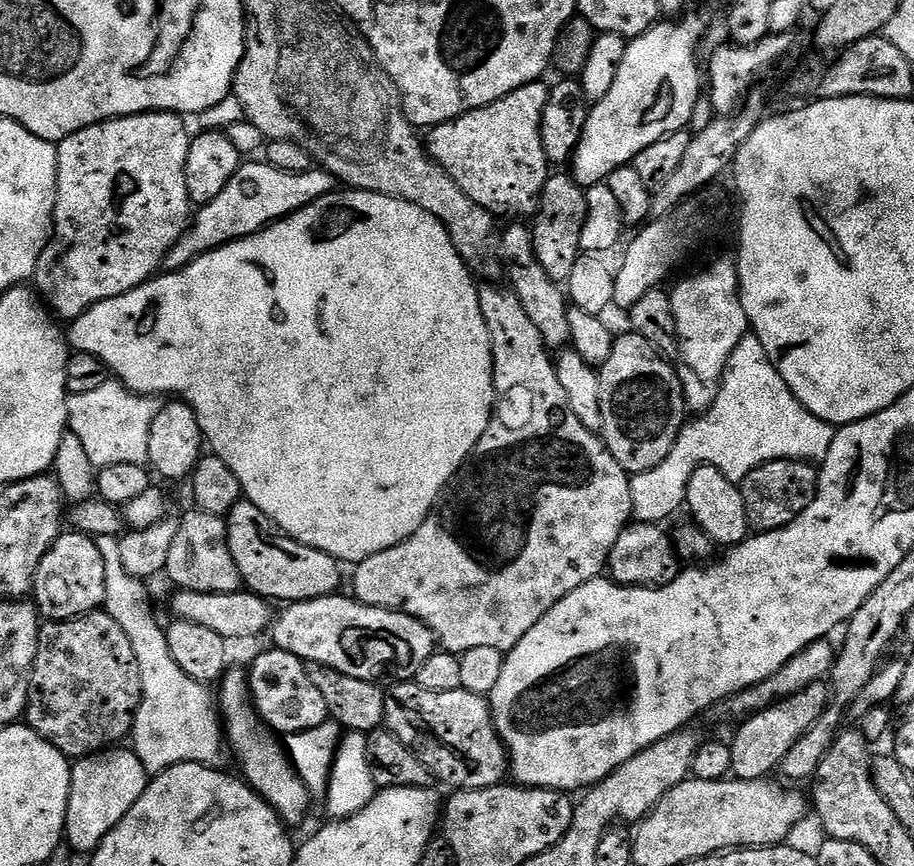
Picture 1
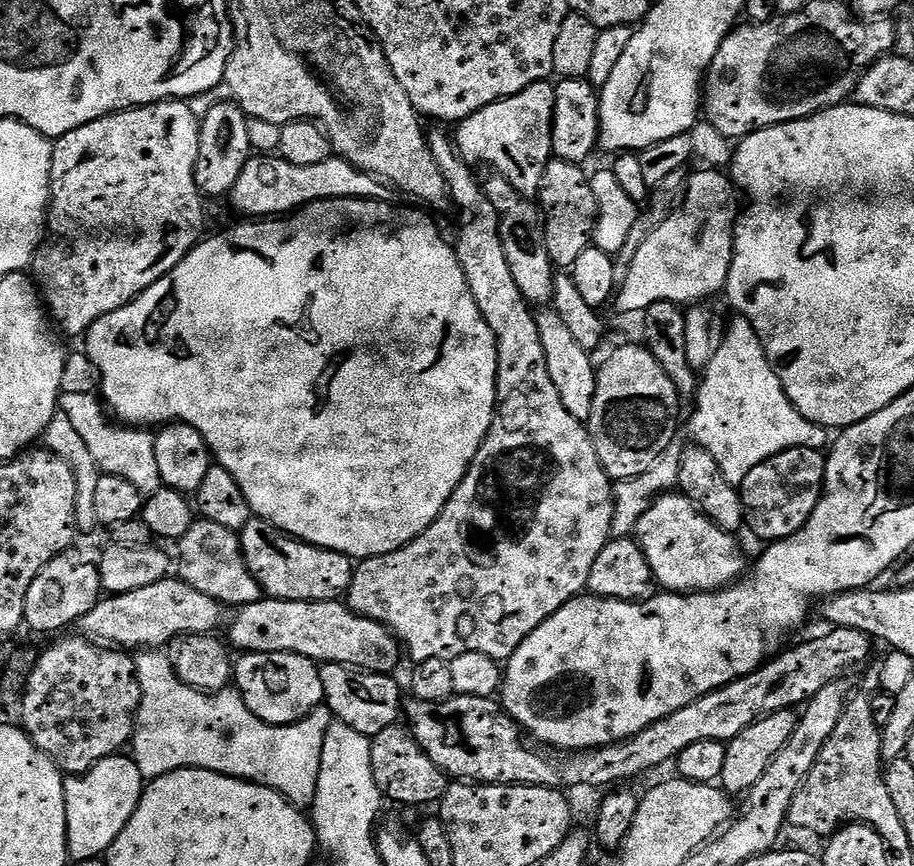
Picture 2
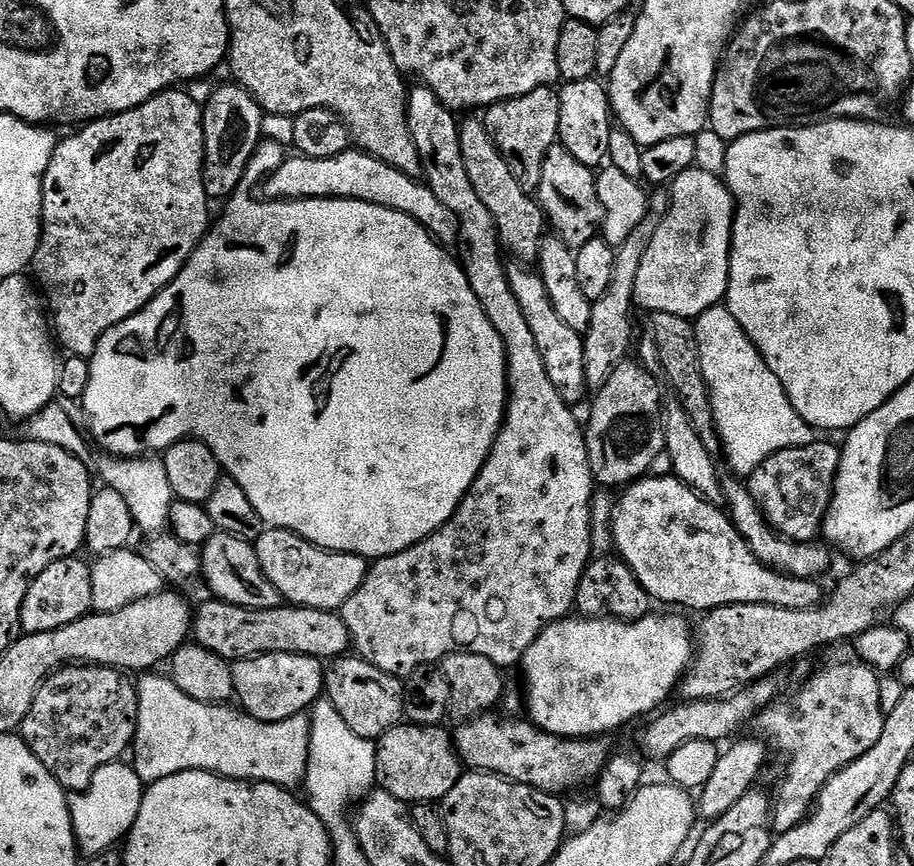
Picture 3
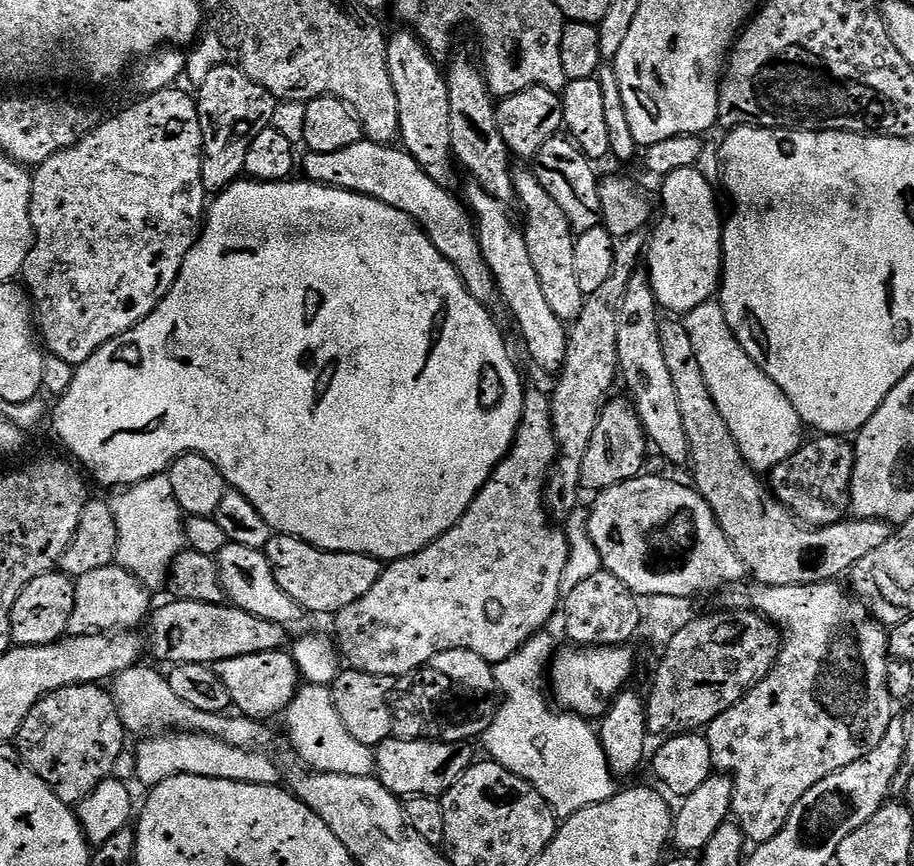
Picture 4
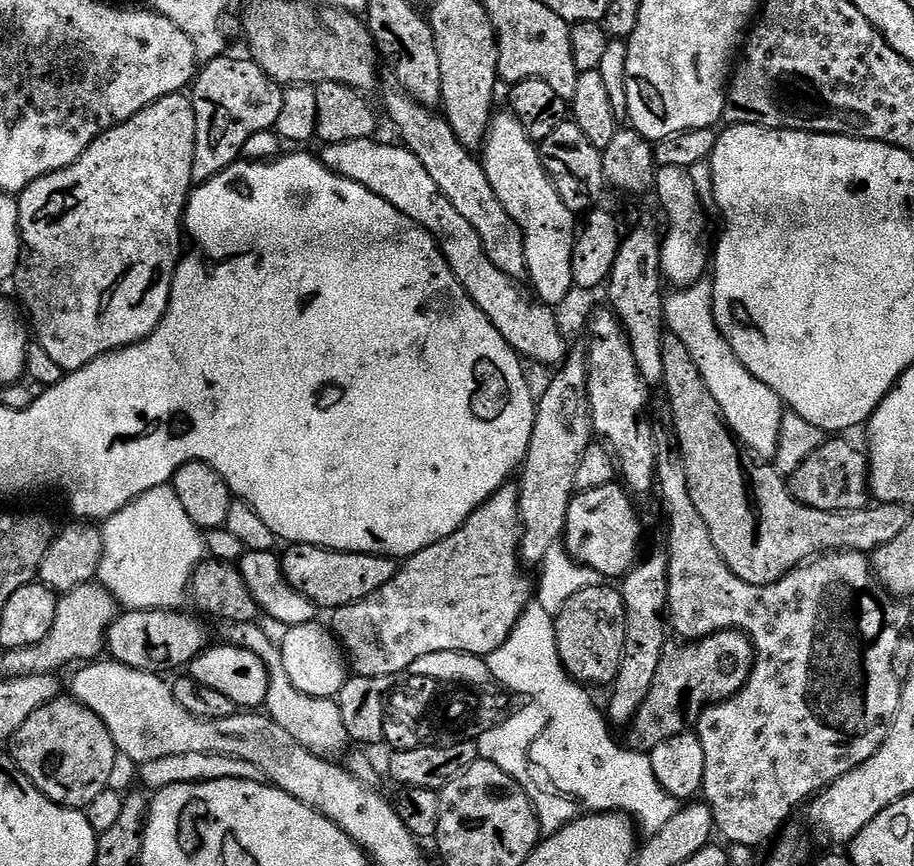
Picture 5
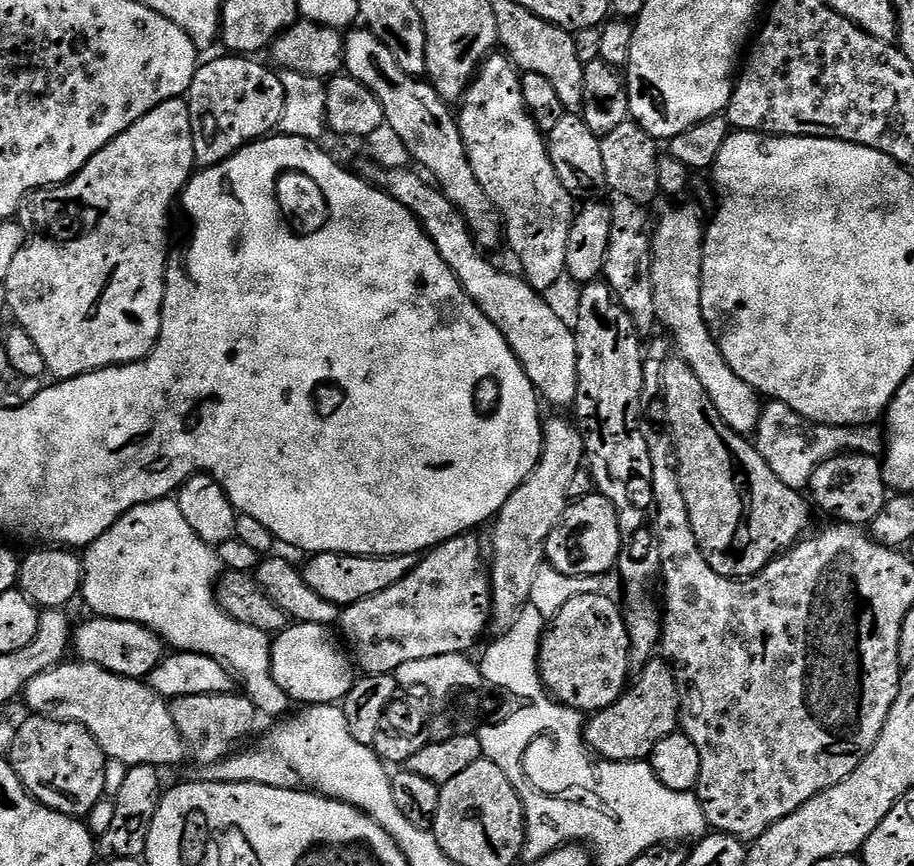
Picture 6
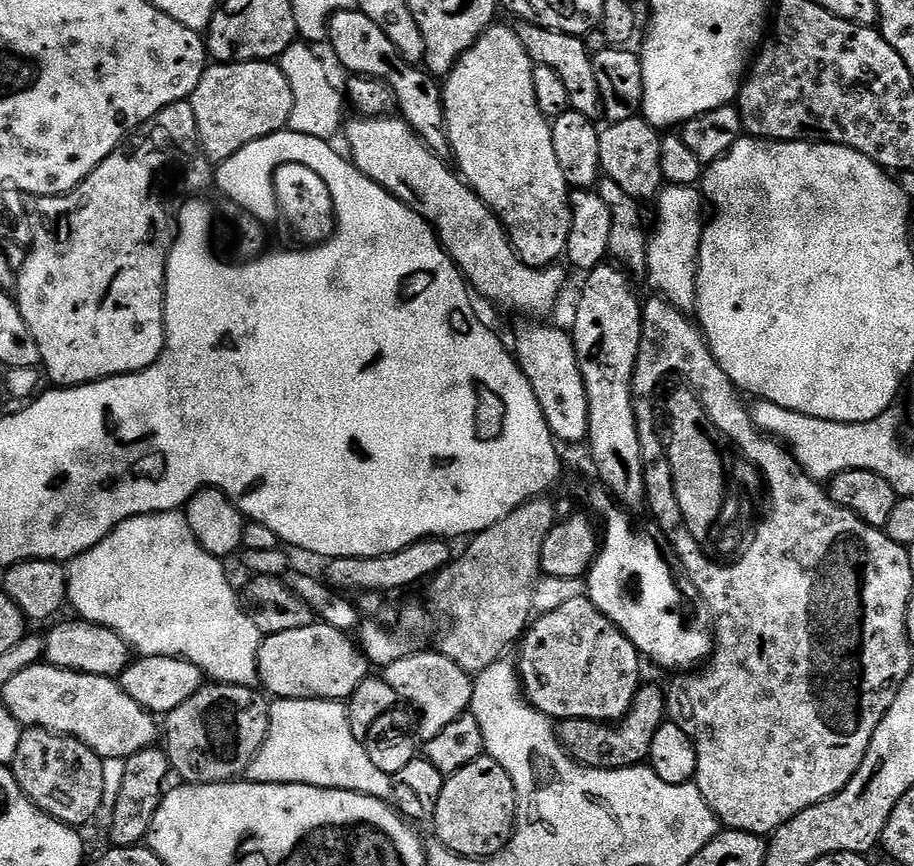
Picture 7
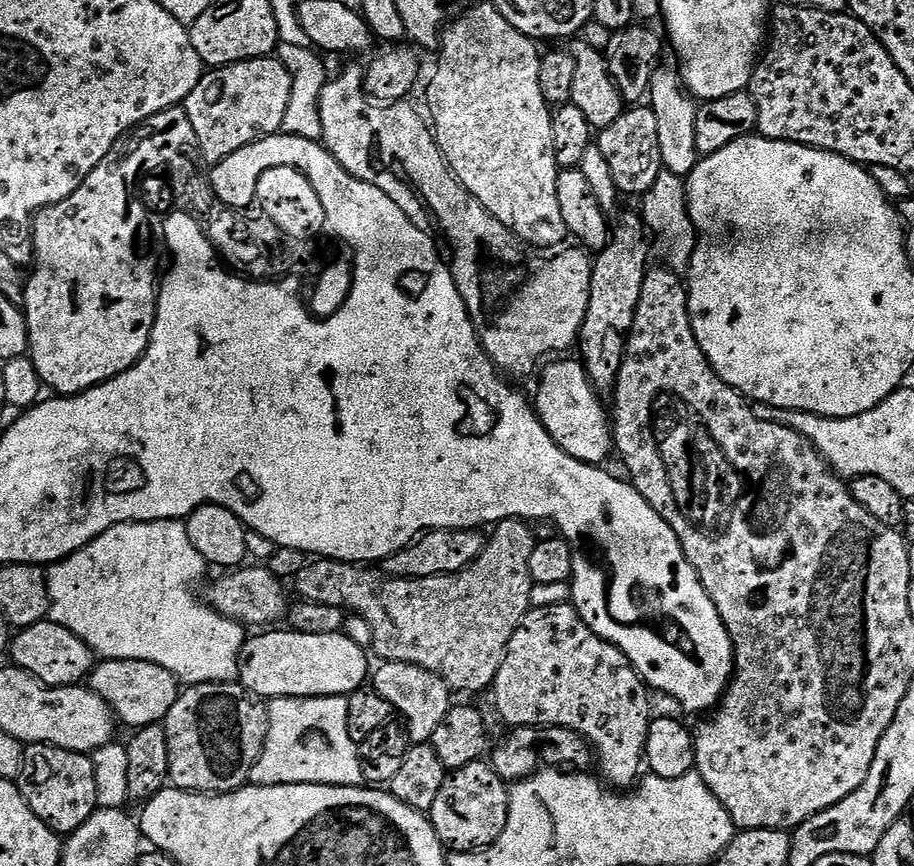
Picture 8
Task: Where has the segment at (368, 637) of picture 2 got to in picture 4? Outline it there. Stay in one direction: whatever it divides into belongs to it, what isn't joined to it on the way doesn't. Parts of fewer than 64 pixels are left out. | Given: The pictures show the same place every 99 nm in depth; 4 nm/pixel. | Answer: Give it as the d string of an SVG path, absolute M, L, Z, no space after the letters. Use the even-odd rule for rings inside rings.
M169 599L155 609L150 616L152 624L152 644L150 640L150 652L153 652L160 660L165 660L168 666L178 664L206 664L215 666L221 664L226 658L242 658L250 654L262 654L263 652L279 652L285 647L285 625L266 622L262 618L254 618L254 614L246 614L246 610L237 608L231 603L203 604L202 602L186 602L185 600Z

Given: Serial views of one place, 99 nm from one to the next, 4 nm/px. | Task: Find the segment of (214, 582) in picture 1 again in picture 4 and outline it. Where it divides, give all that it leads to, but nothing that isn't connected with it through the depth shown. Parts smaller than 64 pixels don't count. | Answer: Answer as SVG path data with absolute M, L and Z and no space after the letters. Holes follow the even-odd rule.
M229 542L216 557L216 565L220 567L220 577L227 599L235 607L246 610L246 614L254 614L254 618L262 618L266 622L285 626L305 619L304 607L294 602L294 598L290 598L290 594L286 594L282 586L278 586L278 578L274 578L274 570L268 561L267 551Z

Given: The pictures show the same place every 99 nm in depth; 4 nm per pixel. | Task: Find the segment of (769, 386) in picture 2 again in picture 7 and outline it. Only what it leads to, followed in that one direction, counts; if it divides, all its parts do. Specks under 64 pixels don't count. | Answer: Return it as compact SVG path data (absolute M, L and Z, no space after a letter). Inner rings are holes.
M668 184L661 188L660 195L654 201L656 207L656 221L651 221L648 232L648 253L646 262L648 270L646 279L653 289L655 295L661 296L663 300L668 300L675 308L688 314L696 307L696 275L698 274L698 258L700 257L700 239L704 233L706 223L705 217L700 217L700 211L705 211L706 201L699 187L690 184Z

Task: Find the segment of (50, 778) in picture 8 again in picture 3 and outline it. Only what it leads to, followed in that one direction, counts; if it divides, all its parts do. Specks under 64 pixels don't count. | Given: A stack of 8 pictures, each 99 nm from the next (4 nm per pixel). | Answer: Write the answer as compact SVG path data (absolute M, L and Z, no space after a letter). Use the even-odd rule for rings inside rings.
M73 664L56 669L51 676L48 676L42 686L34 694L34 702L30 706L30 710L26 714L26 718L21 722L18 729L19 735L23 736L24 741L30 746L30 750L34 750L34 754L38 758L38 762L42 762L42 766L46 766L46 770L50 770L50 774L54 774L54 778L58 778L58 782L69 793L86 792L94 778L95 772L108 763L119 761L120 755L129 751L132 747L133 740L136 739L136 727L138 726L138 706L140 698L138 688L135 683L132 684L127 680L129 677L118 668L103 668L100 664Z

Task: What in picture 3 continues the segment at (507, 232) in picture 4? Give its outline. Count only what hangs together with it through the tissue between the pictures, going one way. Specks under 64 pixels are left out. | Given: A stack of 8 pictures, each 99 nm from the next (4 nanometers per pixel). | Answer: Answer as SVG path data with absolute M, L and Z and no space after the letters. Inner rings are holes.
M512 266L508 268L510 290L514 290L514 298L518 298L518 306L522 306L522 314L526 314L526 322L534 333L534 342L538 342L538 350L542 362L546 366L546 374L550 374L550 382L554 382L554 390L569 406L589 393L584 358L584 338L581 333L570 330L562 318L558 318L550 298L546 294L546 282L542 282L539 271L528 266Z

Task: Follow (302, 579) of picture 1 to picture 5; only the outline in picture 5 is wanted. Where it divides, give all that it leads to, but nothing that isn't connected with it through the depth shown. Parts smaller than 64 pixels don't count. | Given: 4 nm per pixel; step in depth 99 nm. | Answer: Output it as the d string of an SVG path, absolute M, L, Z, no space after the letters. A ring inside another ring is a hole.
M288 544L285 549L280 556L280 565L286 574L286 582L290 582L290 586L294 586L298 594L310 598L310 602L314 602L320 610L350 606L374 594L374 590L382 590L382 586L386 586L386 582L394 578L398 567L397 561L390 556L368 556L364 552L333 552L331 548L319 548L313 544Z

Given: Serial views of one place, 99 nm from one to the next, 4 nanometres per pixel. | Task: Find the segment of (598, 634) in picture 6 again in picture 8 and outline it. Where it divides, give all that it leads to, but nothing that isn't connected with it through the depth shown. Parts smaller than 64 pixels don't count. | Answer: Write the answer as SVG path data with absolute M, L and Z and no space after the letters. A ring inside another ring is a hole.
M575 603L529 608L518 630L514 630L514 638L510 638L490 695L497 714L512 728L565 728L577 732L592 745L595 767L600 767L599 775L609 785L628 790L641 779L648 727L654 719L652 704L648 701L650 689L622 650L598 638L598 634L582 622Z

